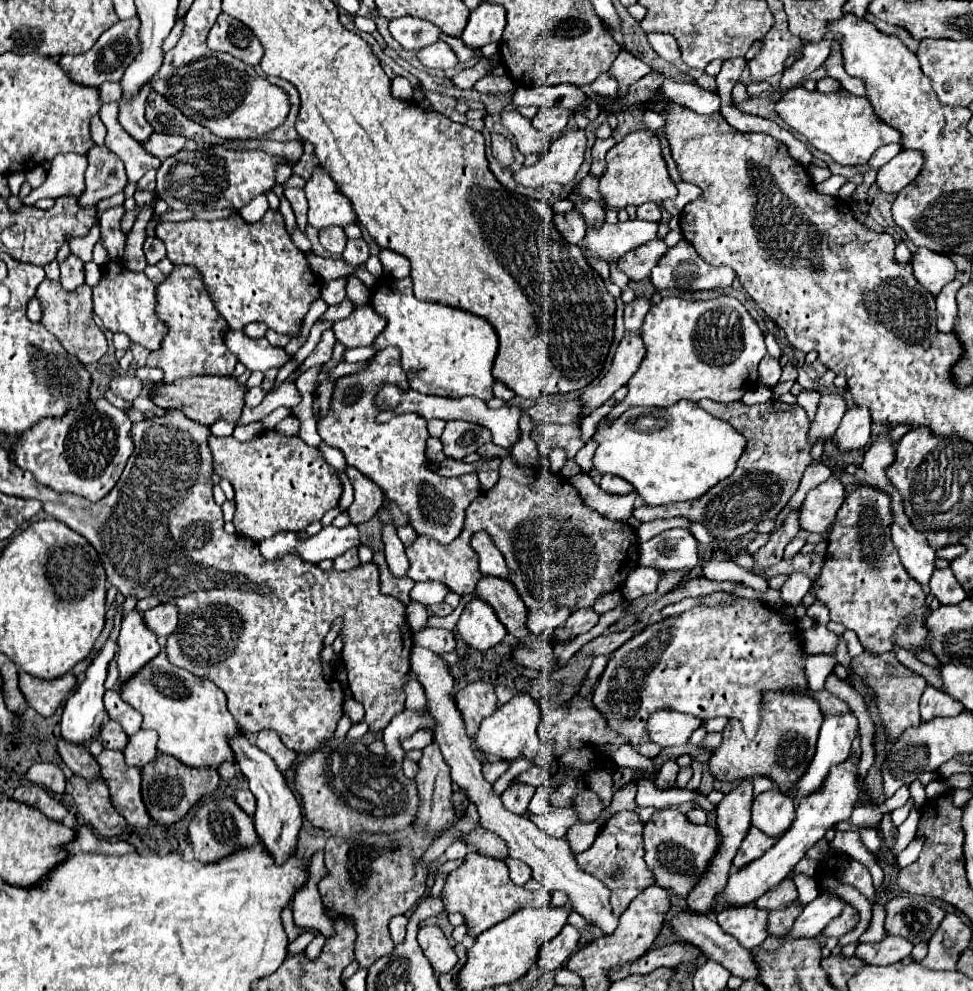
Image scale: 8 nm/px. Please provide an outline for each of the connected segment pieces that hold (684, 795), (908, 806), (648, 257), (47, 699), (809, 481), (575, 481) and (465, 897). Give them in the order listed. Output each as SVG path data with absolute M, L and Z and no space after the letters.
M639 779L637 781L637 805L639 807L669 807L669 805L683 805L691 803L695 799L695 793L689 789L657 789L651 779Z
M909 797L909 801L907 801L903 807L899 807L899 809L893 811L893 823L895 823L895 827L901 825L901 823L907 819L907 815L909 815L909 811L911 811L913 807L915 807L915 803L913 803L913 799Z
M653 239L651 243L645 243L645 245L629 251L629 253L625 253L617 261L617 269L623 271L631 281L647 279L665 251L667 251L665 241L663 239Z
M19 673L19 689L25 695L27 705L43 717L51 717L61 701L65 701L75 687L77 679L73 673L65 673L55 681L43 681L27 673Z
M817 443L815 447L811 447L811 465L805 469L805 475L801 479L801 485L797 489L797 493L789 499L789 503L795 503L795 507L799 507L807 495L807 491L811 491L813 487L817 487L819 483L827 481L831 477L831 469L827 465L821 463L821 455L823 455L823 443Z
M581 473L571 477L569 483L579 491L583 503L587 503L587 507L599 511L601 515L620 522L626 522L632 516L635 493L609 495L609 493L601 491L601 487L597 483L593 483L593 479L589 475L581 475Z
M471 851L471 853L467 853L465 861L455 871L451 871L447 875L441 899L445 903L445 911L449 911L449 913L459 911L465 915L467 925L469 925L469 935L477 937L485 929L497 925L499 921L507 919L509 915L513 915L515 911L519 911L523 907L545 907L545 905L549 905L551 893L543 891L543 889L527 891L525 887L515 885L509 879L509 871L507 871L507 865L503 861L483 857L483 855Z

